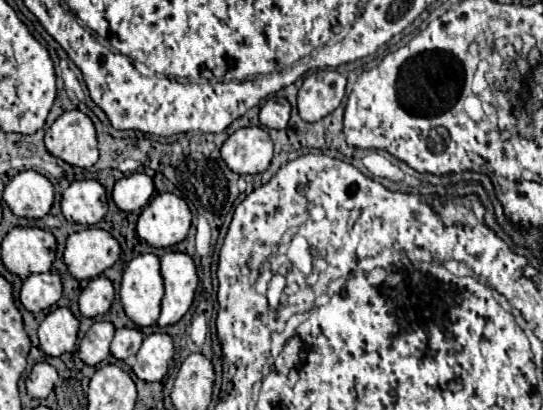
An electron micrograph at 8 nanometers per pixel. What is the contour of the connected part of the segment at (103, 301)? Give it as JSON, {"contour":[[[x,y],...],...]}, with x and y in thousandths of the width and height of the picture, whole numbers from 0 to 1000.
{"contour":[[[182,673],[175,683],[168,683],[160,693],[160,702],[149,712],[145,722],[145,761],[157,771],[157,776],[179,776],[186,766],[193,766],[208,737],[208,722],[212,722],[212,707],[208,707],[208,693]]]}

